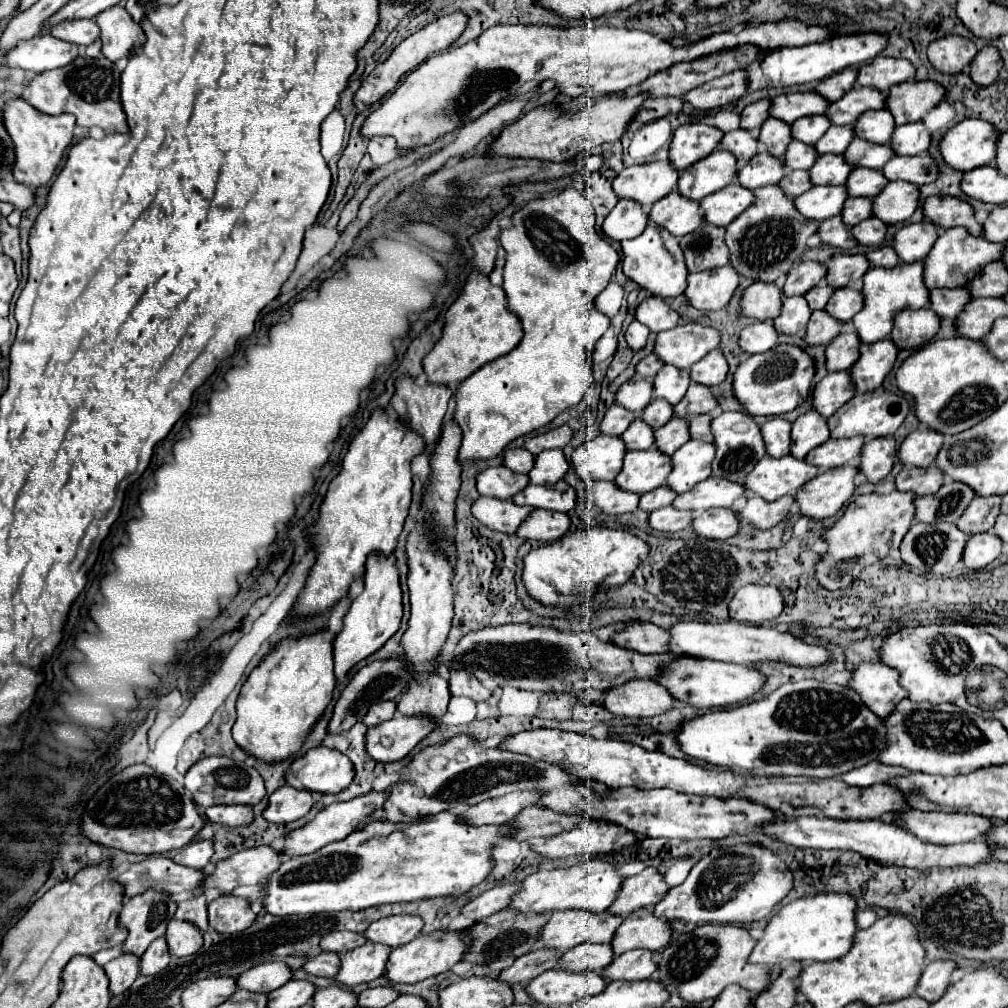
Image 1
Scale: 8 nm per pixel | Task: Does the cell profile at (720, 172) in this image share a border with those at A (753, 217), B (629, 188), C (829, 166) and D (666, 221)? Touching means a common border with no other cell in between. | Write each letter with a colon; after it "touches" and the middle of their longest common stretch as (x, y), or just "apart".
A: apart
B: touches (678, 180)
C: apart
D: touches (686, 197)

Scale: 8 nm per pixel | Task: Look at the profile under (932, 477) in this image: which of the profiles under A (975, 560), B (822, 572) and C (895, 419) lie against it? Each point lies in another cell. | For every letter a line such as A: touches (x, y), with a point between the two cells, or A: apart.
A: apart
B: touches (907, 492)
C: apart

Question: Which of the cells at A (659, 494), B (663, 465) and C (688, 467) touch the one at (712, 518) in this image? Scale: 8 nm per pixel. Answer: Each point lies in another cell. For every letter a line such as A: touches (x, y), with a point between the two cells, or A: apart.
A: apart
B: apart
C: apart

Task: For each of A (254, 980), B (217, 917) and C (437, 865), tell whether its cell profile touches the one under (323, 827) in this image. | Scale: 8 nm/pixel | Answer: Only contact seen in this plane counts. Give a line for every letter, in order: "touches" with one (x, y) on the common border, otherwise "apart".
A: apart
B: apart
C: touches (328, 844)

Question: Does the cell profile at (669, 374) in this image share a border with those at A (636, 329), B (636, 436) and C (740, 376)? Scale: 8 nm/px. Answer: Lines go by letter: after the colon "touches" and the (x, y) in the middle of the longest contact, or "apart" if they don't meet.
A: apart
B: apart
C: apart

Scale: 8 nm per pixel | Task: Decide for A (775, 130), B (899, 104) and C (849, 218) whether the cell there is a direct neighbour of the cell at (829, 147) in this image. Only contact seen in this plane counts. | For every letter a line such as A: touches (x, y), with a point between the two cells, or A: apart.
A: apart
B: apart
C: apart

